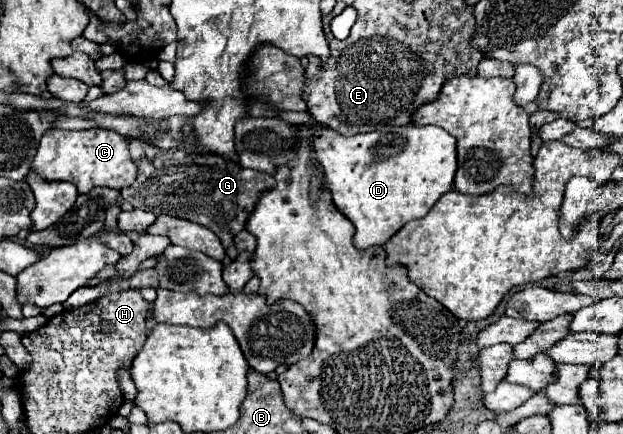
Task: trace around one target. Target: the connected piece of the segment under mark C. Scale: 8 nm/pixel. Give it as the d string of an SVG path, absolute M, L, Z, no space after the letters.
M51 128L43 134L37 154L31 162L45 180L69 180L77 186L81 194L87 194L95 186L125 188L135 180L137 166L129 154L129 142L125 136L105 128L91 130L59 130Z

